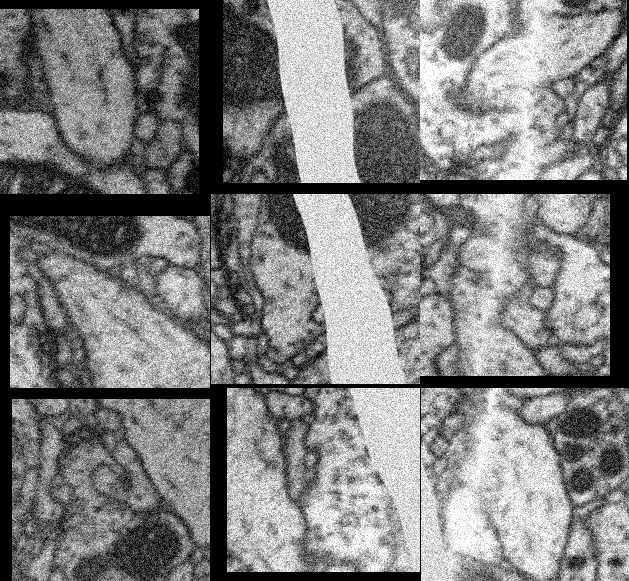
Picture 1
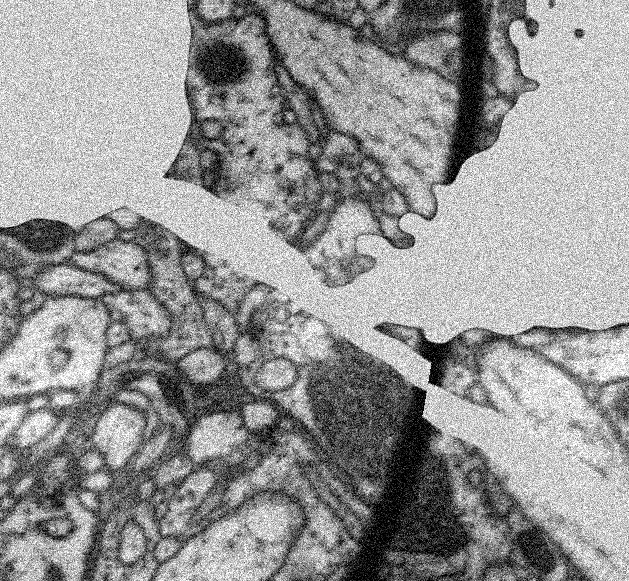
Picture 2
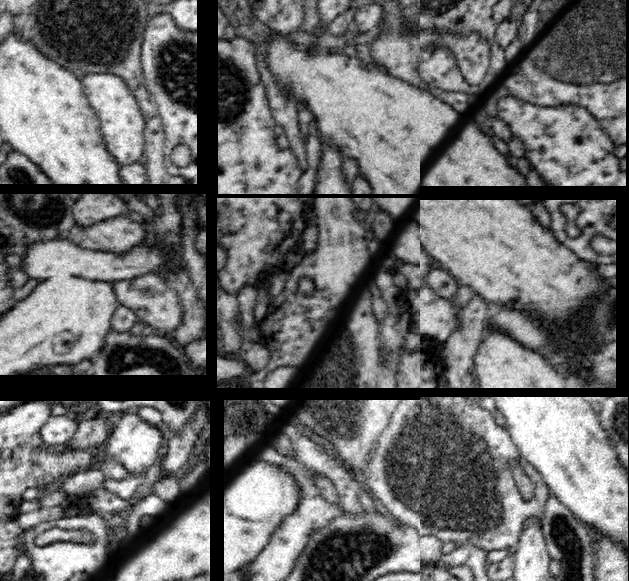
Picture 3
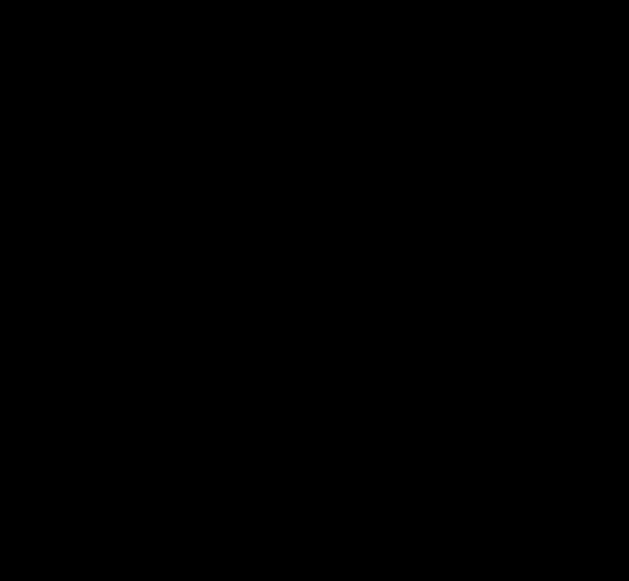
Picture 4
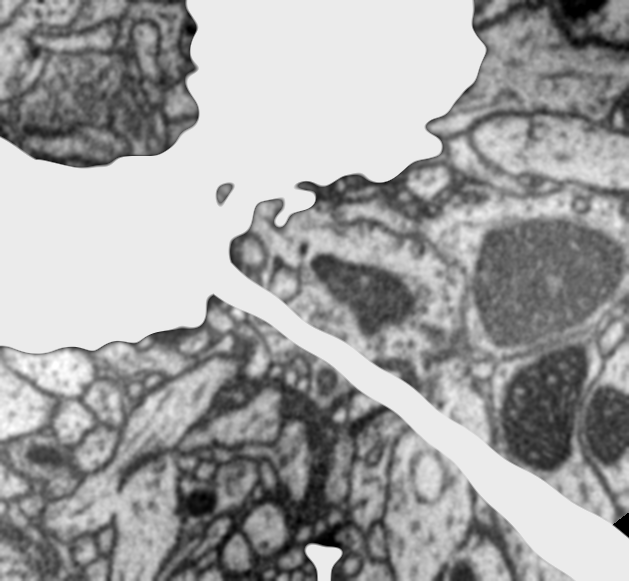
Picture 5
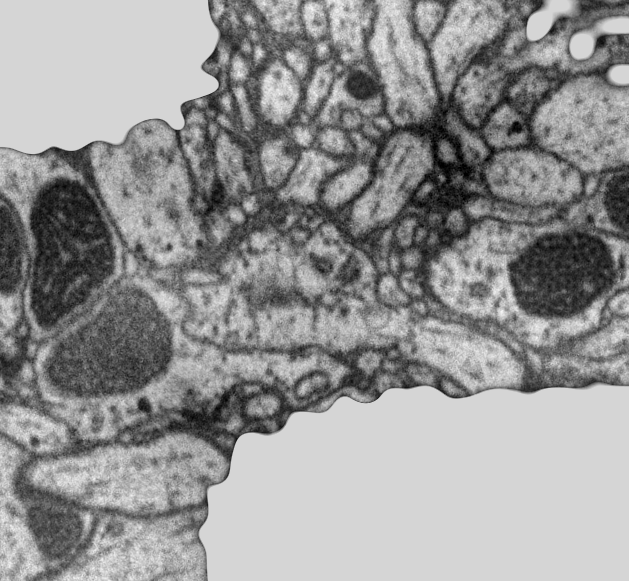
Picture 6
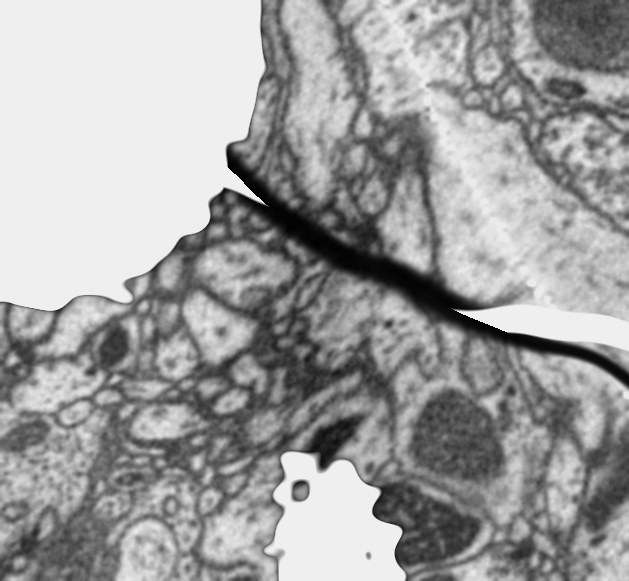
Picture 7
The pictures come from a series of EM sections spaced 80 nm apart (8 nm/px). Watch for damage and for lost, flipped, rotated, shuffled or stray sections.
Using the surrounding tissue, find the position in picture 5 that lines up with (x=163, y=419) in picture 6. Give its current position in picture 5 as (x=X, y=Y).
(x=517, y=187)

